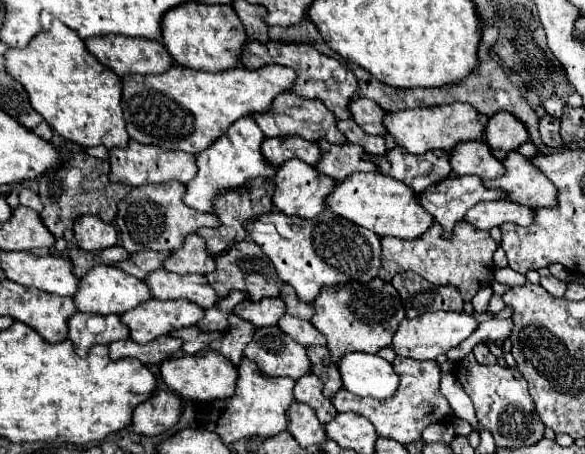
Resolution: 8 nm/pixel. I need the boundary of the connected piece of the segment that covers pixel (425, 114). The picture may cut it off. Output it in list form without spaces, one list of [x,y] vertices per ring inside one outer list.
[[[464,102],[434,106],[434,108],[414,108],[414,110],[400,110],[388,112],[384,116],[384,126],[390,136],[396,138],[398,146],[404,146],[412,154],[424,154],[428,150],[454,150],[460,142],[482,140],[484,138],[484,122],[480,120],[480,112],[474,106]]]

